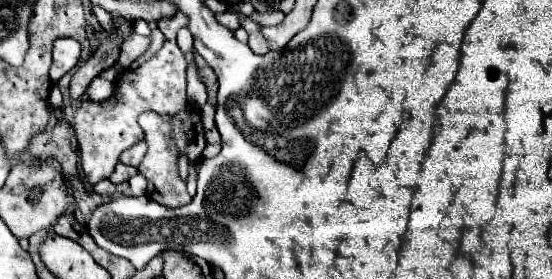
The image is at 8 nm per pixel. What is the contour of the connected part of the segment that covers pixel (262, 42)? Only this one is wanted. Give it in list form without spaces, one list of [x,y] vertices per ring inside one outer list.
[[[240,18],[240,24],[248,32],[248,46],[256,54],[268,54],[270,52],[270,46],[268,46],[266,38],[260,34],[260,26],[256,22],[252,22],[250,18]]]

